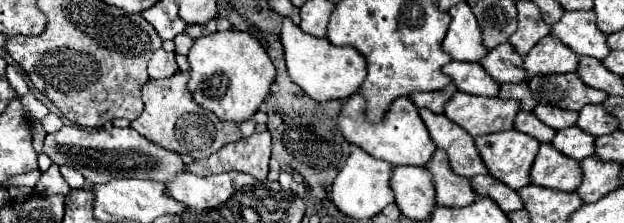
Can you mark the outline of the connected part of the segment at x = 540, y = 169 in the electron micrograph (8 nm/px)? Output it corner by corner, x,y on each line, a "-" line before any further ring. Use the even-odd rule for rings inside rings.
540,144
540,152
532,166
532,184
574,192
582,182
580,162
560,154
552,144

